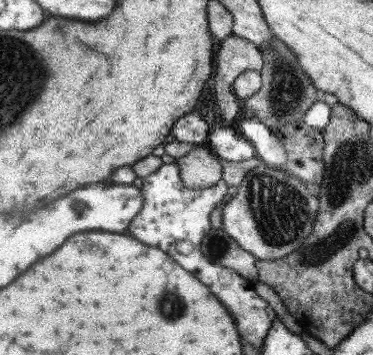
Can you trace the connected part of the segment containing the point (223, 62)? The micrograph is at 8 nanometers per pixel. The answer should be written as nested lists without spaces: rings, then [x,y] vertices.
[[[231,35],[221,41],[215,62],[215,97],[223,117],[227,121],[234,121],[242,105],[232,91],[233,82],[245,71],[260,72],[264,65],[262,54],[253,43]]]

